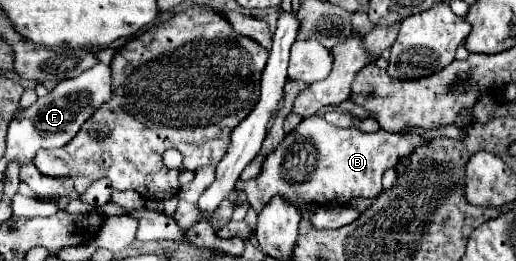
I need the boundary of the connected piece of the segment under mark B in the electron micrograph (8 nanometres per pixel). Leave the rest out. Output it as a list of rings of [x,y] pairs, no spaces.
[[[312,116],[312,118],[304,118],[292,132],[288,132],[284,136],[284,140],[276,146],[274,152],[270,152],[266,156],[266,160],[262,162],[262,172],[243,182],[238,179],[236,184],[236,200],[238,194],[244,192],[247,201],[251,203],[250,207],[260,212],[274,196],[282,196],[286,202],[300,206],[300,204],[334,204],[340,202],[340,190],[348,190],[348,200],[352,198],[374,198],[382,192],[382,174],[388,168],[396,168],[402,160],[408,160],[412,156],[412,152],[426,144],[428,138],[418,136],[418,134],[392,134],[386,130],[378,130],[378,132],[362,132],[358,128],[338,128],[328,124],[322,116]]]

